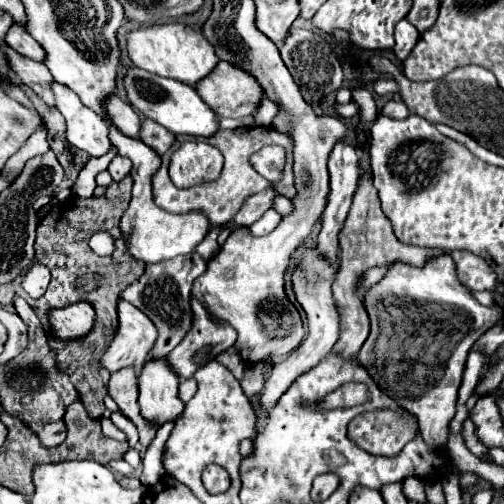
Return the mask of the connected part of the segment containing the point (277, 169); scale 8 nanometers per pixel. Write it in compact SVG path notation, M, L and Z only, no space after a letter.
M264 146L250 157L253 168L271 183L282 176L284 162L286 156L284 156L284 148L280 146Z

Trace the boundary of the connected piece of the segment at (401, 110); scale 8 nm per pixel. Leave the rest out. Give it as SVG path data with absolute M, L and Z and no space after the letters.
M390 100L382 110L380 114L384 116L392 116L392 118L406 118L410 114L410 110L406 108L404 102L396 102L396 100Z

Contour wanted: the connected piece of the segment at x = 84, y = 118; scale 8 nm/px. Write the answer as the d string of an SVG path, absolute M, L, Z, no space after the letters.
M50 84L54 96L56 96L56 108L66 118L68 126L68 142L90 156L102 156L110 150L108 140L108 124L102 116L98 116L94 110L84 106L80 98L66 88L64 84Z

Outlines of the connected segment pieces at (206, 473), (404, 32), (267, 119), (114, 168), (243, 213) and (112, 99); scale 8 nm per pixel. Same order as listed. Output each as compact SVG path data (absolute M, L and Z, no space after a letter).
M211 464L205 468L202 475L204 487L210 494L225 492L230 486L230 478L222 467Z
M404 18L396 24L396 44L394 44L394 54L400 58L400 60L406 60L408 54L412 52L412 48L416 46L418 38L420 38L420 32Z
M263 97L260 106L258 106L258 112L254 114L254 118L256 118L258 124L270 126L270 122L272 122L272 118L274 118L276 114L278 114L278 105L270 99Z
M114 156L114 160L108 166L108 172L112 174L114 180L122 180L130 172L130 168L132 168L130 160L126 160L124 156Z
M266 190L266 192L258 192L258 194L248 196L244 200L242 208L238 210L238 214L234 216L234 224L238 224L238 226L250 226L268 208L272 208L272 198L274 198L274 192L272 190Z
M108 96L102 102L102 106L104 106L106 114L110 116L110 122L112 122L114 128L118 128L122 134L126 134L130 138L138 138L140 118L128 102L120 100L118 96Z

